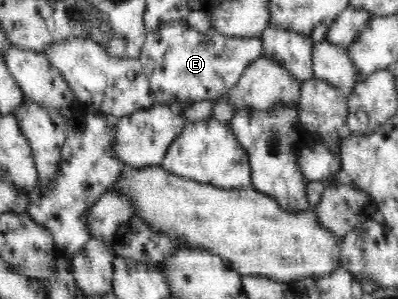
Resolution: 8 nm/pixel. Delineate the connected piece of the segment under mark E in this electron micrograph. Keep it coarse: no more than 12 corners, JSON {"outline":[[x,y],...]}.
{"outline":[[186,21],[146,34],[155,104],[220,99],[263,56],[260,36]]}

